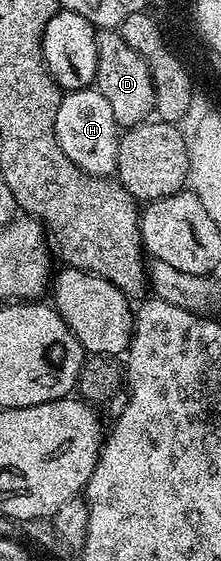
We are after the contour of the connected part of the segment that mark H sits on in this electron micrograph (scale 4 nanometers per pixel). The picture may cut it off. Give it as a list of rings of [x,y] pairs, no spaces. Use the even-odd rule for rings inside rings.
[[[96,87],[80,88],[62,95],[59,110],[55,110],[53,133],[63,154],[67,154],[67,158],[71,158],[71,162],[75,162],[79,170],[92,176],[106,178],[116,173],[121,137],[115,122],[115,114],[111,114],[111,105]]]

